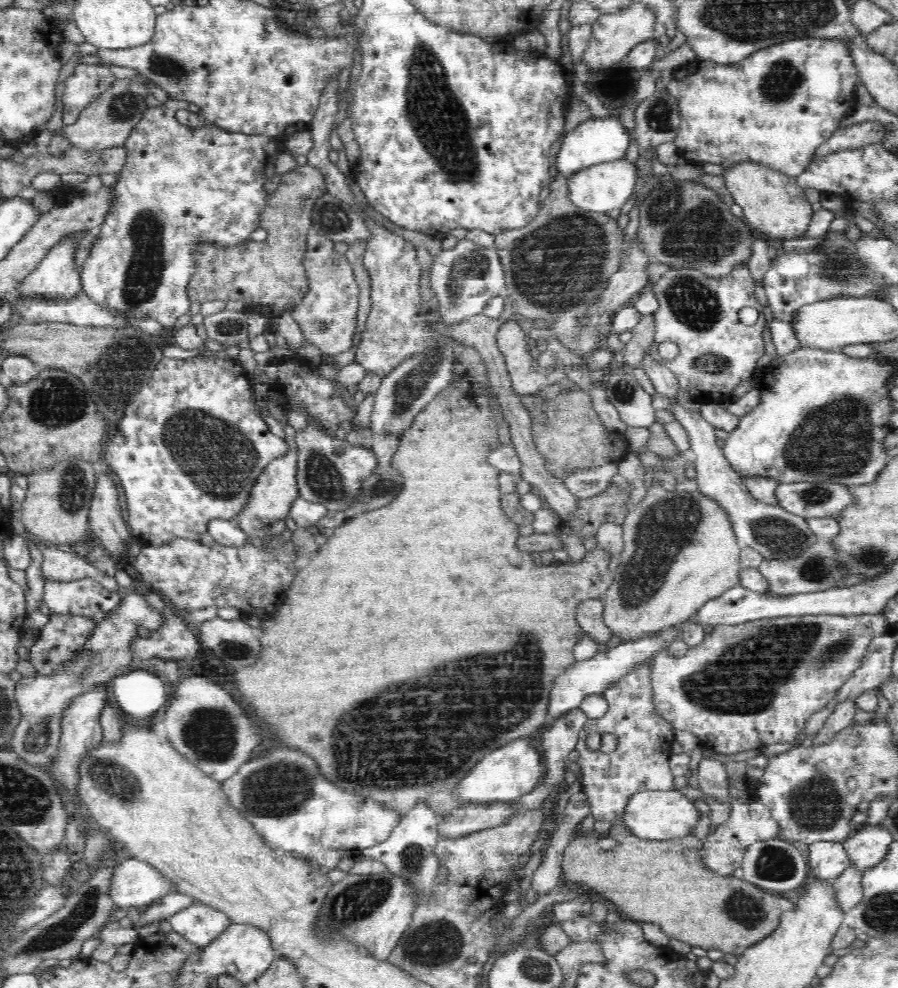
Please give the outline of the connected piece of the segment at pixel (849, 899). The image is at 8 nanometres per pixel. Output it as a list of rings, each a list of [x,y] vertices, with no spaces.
[[[851,863],[841,876],[830,880],[837,892],[836,901],[844,913],[850,913],[863,900],[862,876],[863,872]]]

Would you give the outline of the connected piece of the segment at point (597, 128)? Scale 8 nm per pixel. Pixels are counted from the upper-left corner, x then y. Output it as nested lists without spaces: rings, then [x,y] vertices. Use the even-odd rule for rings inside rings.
[[[612,113],[609,117],[590,118],[581,122],[563,138],[555,165],[558,172],[570,177],[576,171],[581,171],[594,164],[614,162],[614,160],[625,158],[628,146],[630,146],[630,136],[620,122],[617,113]]]

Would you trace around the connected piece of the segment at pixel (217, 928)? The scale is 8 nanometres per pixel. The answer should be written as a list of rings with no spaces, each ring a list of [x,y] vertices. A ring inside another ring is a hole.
[[[202,903],[180,910],[167,920],[175,932],[200,948],[218,939],[232,924],[226,914]]]

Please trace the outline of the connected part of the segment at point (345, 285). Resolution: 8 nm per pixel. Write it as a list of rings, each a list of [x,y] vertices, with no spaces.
[[[311,231],[306,236],[303,267],[309,289],[292,312],[296,324],[301,328],[303,337],[318,346],[324,355],[348,351],[357,330],[360,294],[351,264],[344,254],[334,250],[334,242]]]

